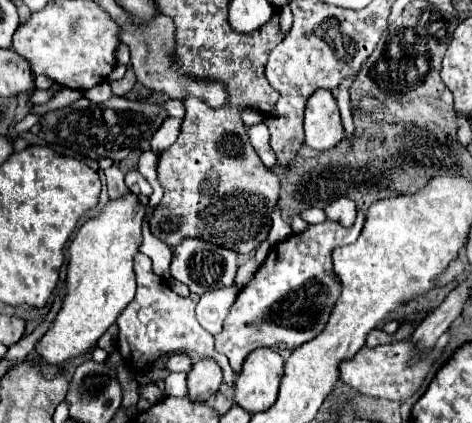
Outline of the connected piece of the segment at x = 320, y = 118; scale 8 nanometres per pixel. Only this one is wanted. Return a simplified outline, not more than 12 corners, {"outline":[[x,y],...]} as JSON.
{"outline":[[334,96],[306,102],[304,144],[326,152],[344,138]]}

